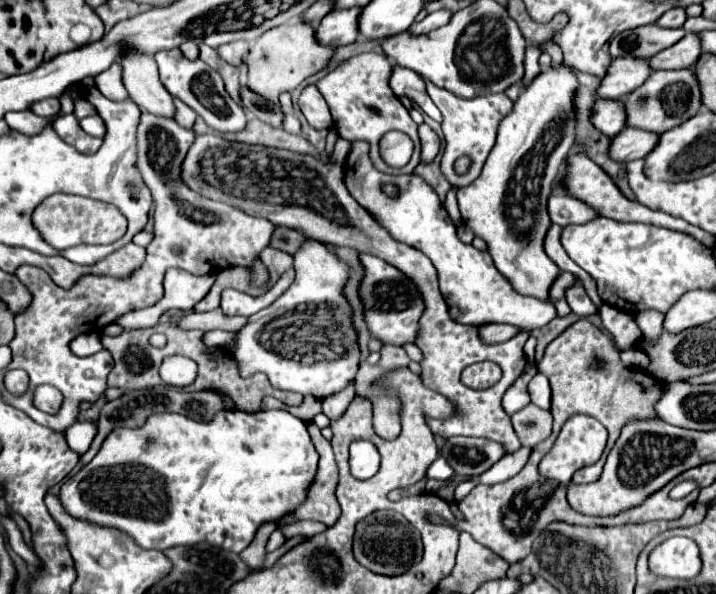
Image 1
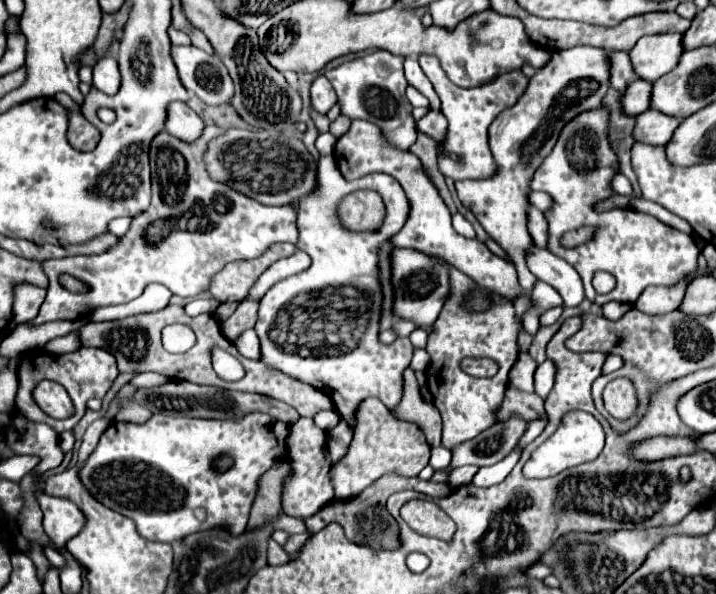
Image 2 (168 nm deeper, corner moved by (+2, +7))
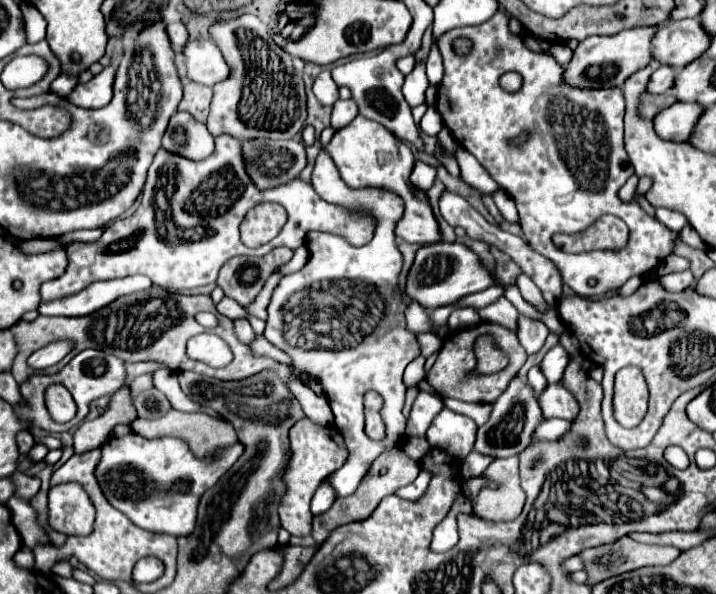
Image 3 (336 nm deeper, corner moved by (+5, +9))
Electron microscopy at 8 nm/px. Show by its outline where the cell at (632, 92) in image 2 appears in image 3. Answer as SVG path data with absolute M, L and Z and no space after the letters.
M659 66L649 80L649 92L651 94L663 94L663 92L671 90L673 78L675 78L675 70L671 66Z

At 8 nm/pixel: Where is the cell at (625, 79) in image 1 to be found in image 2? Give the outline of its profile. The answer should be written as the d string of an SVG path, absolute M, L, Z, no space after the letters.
M654 34L640 38L628 52L636 76L654 82L670 72L682 54L680 38L682 34Z

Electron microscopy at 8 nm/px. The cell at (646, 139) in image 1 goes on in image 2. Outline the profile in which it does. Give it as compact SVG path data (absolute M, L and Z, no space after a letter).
M650 108L648 112L642 112L640 116L636 116L636 128L632 134L636 136L636 142L664 146L670 140L672 132L676 130L678 124L680 124L680 120L660 114Z

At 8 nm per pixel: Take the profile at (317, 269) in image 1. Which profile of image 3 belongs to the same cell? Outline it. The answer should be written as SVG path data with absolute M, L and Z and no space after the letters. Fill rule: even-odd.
M323 150L323 152L319 154L319 158L317 158L311 184L313 184L315 192L317 192L323 200L329 200L331 204L337 204L348 210L362 213L367 212L367 214L371 215L375 219L375 234L371 242L367 242L365 246L351 246L345 238L341 238L341 236L337 236L337 234L329 234L329 232L309 232L309 236L307 236L309 262L307 262L299 272L285 276L285 278L279 282L279 286L275 288L273 298L271 298L271 304L269 304L269 318L267 318L267 326L265 326L265 338L267 338L271 344L275 344L277 348L281 348L283 352L287 352L287 354L293 358L293 364L295 364L301 372L307 372L307 374L311 374L311 376L315 376L315 378L321 378L321 382L323 382L323 386L325 386L325 392L327 392L327 400L329 400L329 404L331 404L333 414L335 414L335 426L341 430L341 434L343 434L343 438L345 438L345 444L347 444L347 450L349 450L349 458L347 458L347 462L343 464L343 468L339 468L337 472L333 472L333 474L327 478L327 482L329 482L329 486L335 490L335 498L347 498L349 494L353 494L353 492L357 490L357 486L359 486L359 482L361 482L365 470L371 466L371 462L377 458L377 454L399 446L401 440L403 440L403 436L405 436L405 416L401 414L401 410L403 410L405 390L407 390L407 388L405 388L405 384L403 384L403 370L405 370L405 366L407 366L411 360L415 360L415 358L421 354L421 346L419 346L419 342L417 342L417 334L413 334L413 332L407 330L407 326L405 326L405 306L407 306L407 304L405 304L405 300L403 300L403 294L401 294L399 288L397 288L397 286L399 286L399 274L401 274L401 268L403 268L403 254L399 252L399 248L397 248L397 244L395 244L395 234L393 234L393 230L395 230L397 220L403 216L403 202L401 202L401 198L399 198L397 194L391 194L391 192L379 190L379 188L352 189L349 188L349 186L345 186L345 182L341 180L337 168L333 166L333 160L329 158L329 154L327 154L325 150ZM367 390L379 392L379 394L383 396L383 400L385 400L385 406L383 406L383 420L385 420L385 426L387 426L387 438L383 438L383 440L371 440L371 438L367 438L367 434L365 434L365 430L363 430L363 424L361 424L361 422L363 422L363 394L365 394Z

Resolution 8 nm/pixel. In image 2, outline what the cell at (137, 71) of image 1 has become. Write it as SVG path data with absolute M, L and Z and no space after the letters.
M172 102L168 104L168 116L166 116L166 130L186 142L194 142L204 128L204 122L200 116L188 108L184 102Z

